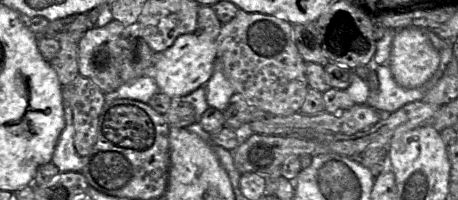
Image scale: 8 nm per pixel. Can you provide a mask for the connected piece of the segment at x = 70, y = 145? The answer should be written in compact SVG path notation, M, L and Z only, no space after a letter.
M68 100L63 101L65 127L56 143L51 162L58 167L60 172L81 172L83 158L78 155L74 147L73 116Z

